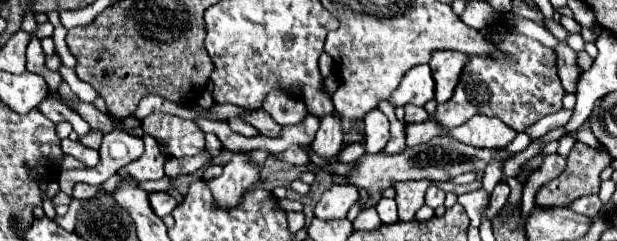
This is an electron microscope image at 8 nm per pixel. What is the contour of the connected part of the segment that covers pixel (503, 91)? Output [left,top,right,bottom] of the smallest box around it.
[433,23,565,131]

